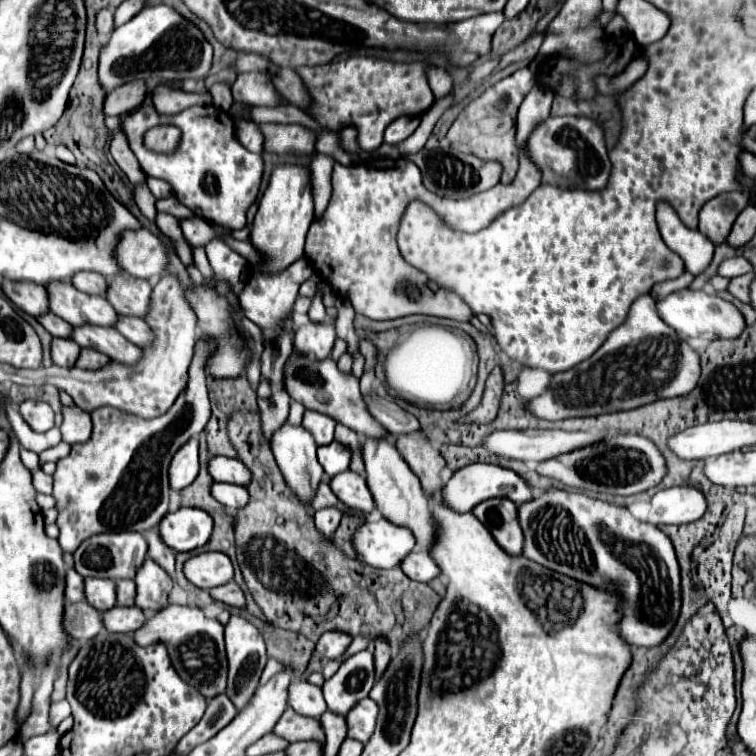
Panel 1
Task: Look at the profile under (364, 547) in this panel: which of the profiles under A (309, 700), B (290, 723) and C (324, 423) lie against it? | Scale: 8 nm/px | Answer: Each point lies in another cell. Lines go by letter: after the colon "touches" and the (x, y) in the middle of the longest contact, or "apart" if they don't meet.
A: apart
B: apart
C: apart

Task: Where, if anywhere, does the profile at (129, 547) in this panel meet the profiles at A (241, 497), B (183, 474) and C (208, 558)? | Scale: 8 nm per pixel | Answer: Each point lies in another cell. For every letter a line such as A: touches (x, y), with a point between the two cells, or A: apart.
A: apart
B: apart
C: apart

